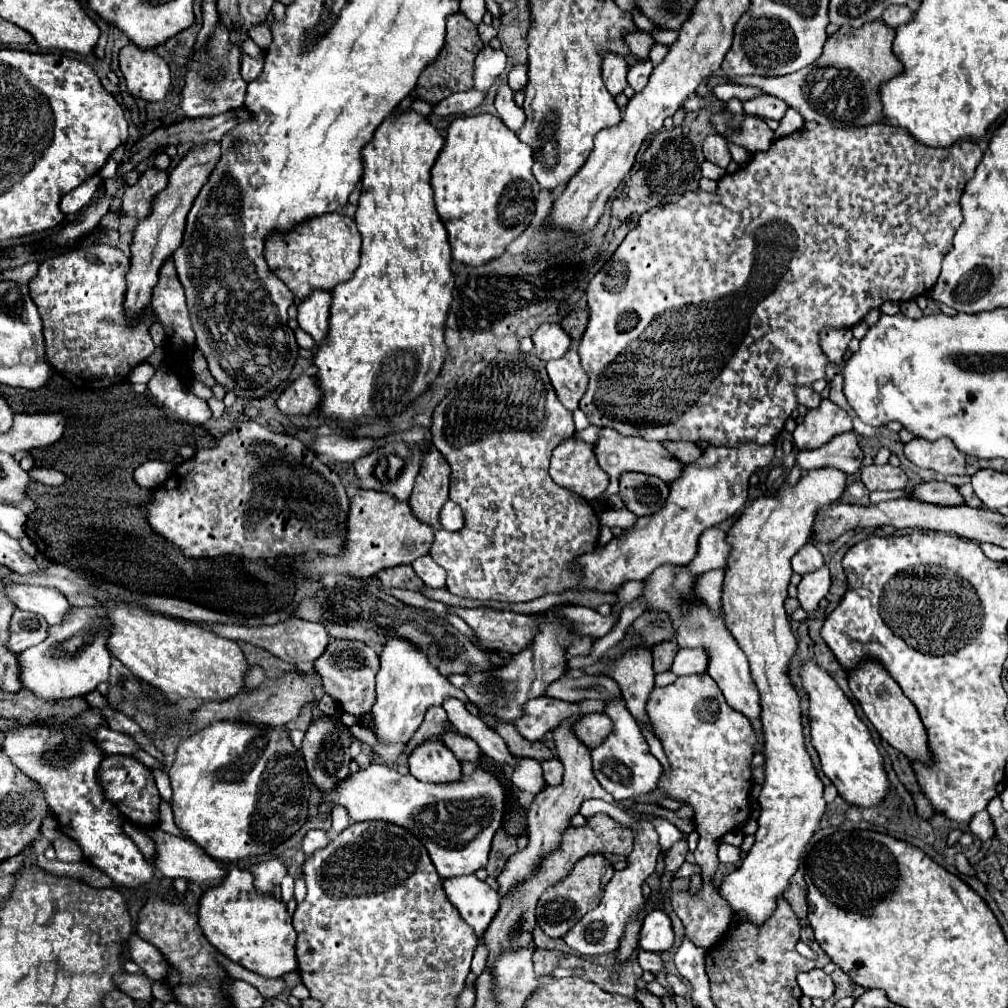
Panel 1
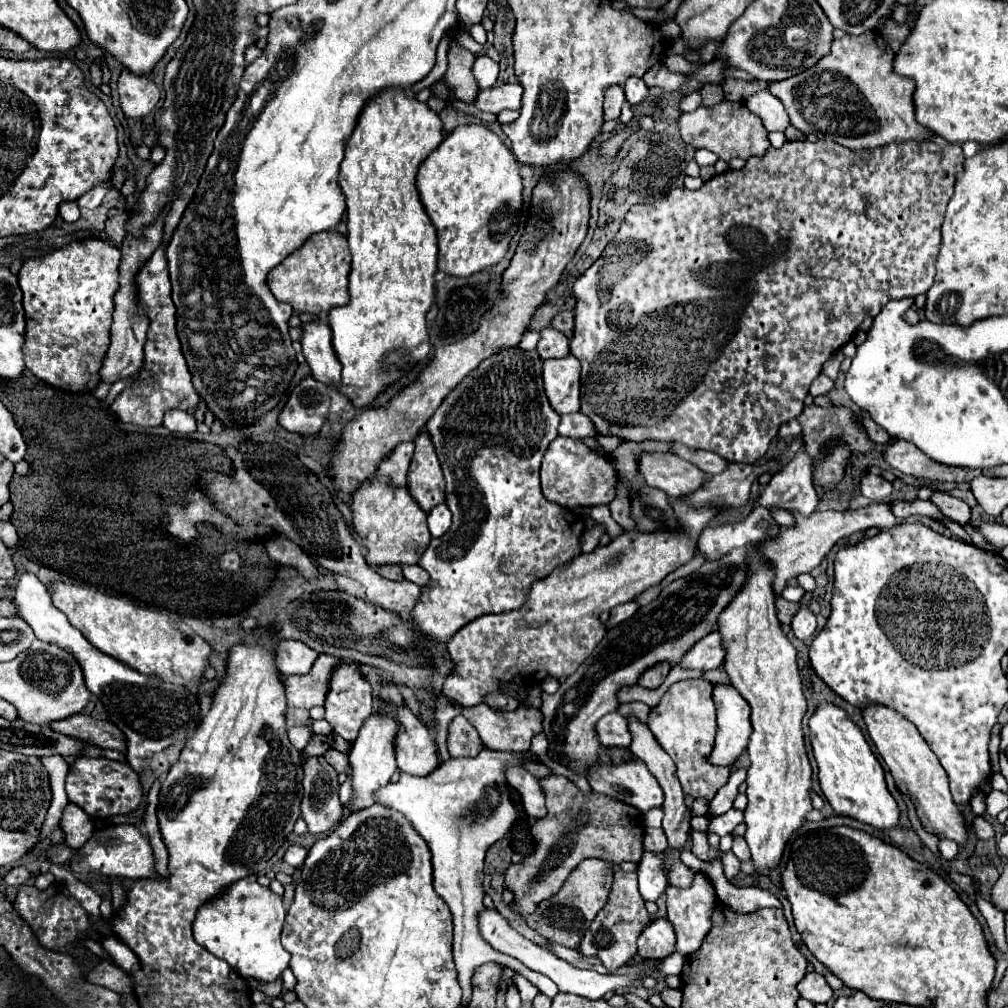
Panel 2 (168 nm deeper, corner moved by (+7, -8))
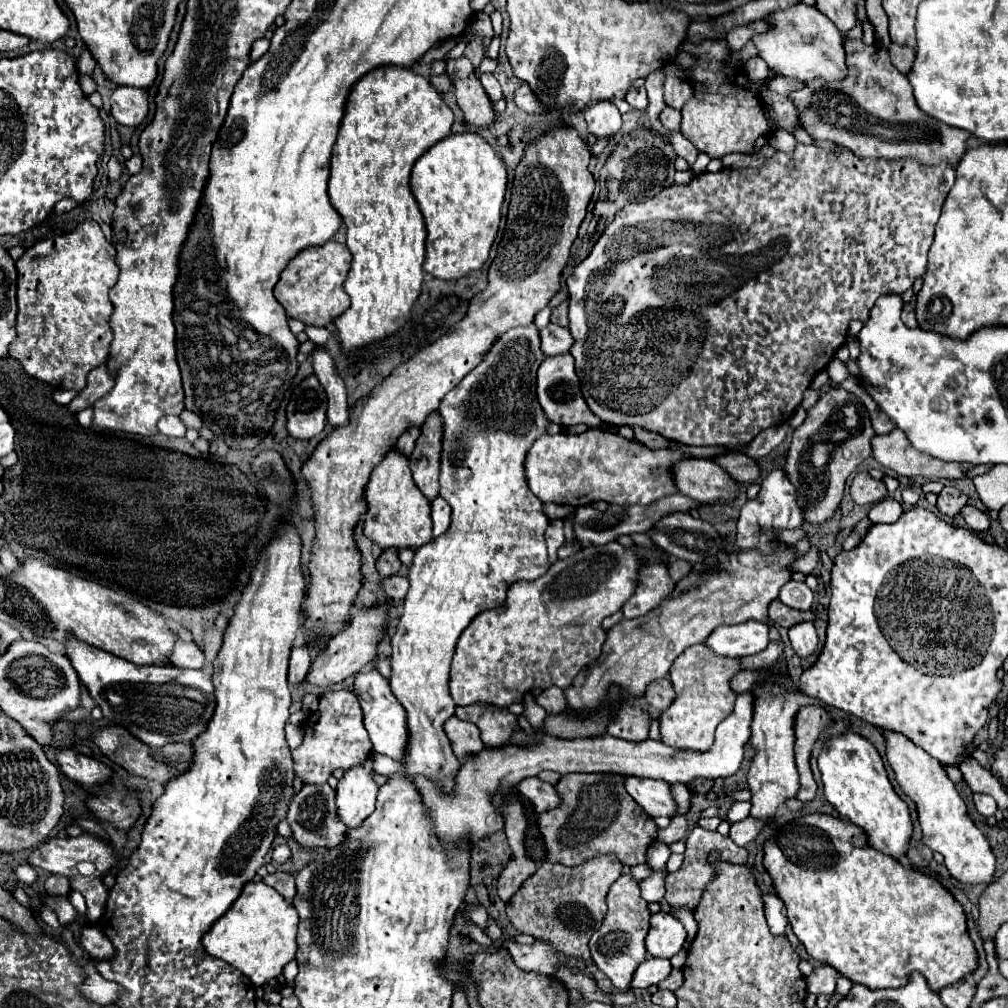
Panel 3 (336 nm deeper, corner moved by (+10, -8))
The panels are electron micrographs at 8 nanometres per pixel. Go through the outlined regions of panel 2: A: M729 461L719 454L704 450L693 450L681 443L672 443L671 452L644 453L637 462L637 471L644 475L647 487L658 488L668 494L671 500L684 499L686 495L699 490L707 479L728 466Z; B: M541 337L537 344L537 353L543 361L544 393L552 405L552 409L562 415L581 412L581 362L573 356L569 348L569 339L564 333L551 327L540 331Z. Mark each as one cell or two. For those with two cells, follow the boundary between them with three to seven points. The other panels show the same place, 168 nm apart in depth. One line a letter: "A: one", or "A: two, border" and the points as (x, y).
A: two, border (671, 452), (697, 465), (708, 477)
B: two, border (571, 353), (562, 357), (546, 358), (543, 361)

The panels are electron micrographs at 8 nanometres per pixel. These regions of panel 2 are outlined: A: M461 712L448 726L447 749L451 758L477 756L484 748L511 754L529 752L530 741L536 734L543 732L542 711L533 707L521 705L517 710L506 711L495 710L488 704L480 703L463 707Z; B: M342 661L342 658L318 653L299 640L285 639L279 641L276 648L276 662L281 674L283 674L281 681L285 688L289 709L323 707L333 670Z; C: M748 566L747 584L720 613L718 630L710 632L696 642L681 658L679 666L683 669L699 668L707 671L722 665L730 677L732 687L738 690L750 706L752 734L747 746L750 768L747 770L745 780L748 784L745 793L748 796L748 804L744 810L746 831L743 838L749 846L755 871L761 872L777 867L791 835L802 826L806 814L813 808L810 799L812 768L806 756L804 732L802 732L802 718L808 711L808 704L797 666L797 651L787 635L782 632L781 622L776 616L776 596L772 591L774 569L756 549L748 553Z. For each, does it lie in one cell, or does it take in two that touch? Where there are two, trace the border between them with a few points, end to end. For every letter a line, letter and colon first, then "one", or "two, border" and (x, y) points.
A: two, border (461, 714), (476, 730), (485, 747)
B: two, border (319, 653), (306, 673), (283, 677)
C: two, border (718, 631), (724, 649), (722, 665)

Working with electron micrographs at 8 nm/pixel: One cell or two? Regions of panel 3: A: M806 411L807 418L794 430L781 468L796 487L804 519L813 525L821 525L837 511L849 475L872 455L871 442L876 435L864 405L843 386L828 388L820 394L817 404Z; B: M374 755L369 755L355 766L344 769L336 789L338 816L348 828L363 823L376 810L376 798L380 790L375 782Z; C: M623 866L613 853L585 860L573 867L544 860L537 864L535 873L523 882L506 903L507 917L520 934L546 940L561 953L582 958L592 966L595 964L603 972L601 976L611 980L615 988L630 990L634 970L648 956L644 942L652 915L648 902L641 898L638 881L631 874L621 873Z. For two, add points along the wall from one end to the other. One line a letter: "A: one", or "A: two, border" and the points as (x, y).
A: one
B: one
C: two, border (621, 873), (608, 889), (605, 899), (607, 910), (599, 927), (587, 942), (591, 963)

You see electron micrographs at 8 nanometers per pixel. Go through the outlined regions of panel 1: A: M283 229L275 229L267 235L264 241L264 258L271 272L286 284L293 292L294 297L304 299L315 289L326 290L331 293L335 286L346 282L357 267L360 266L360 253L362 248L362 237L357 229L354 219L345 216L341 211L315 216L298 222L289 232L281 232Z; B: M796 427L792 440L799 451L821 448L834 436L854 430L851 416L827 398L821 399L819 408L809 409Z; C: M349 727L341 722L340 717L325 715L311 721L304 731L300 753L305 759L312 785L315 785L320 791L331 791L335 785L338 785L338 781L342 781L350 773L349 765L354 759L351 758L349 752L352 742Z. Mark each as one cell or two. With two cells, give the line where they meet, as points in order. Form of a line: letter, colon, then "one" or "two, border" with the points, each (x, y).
A: one
B: one
C: one

